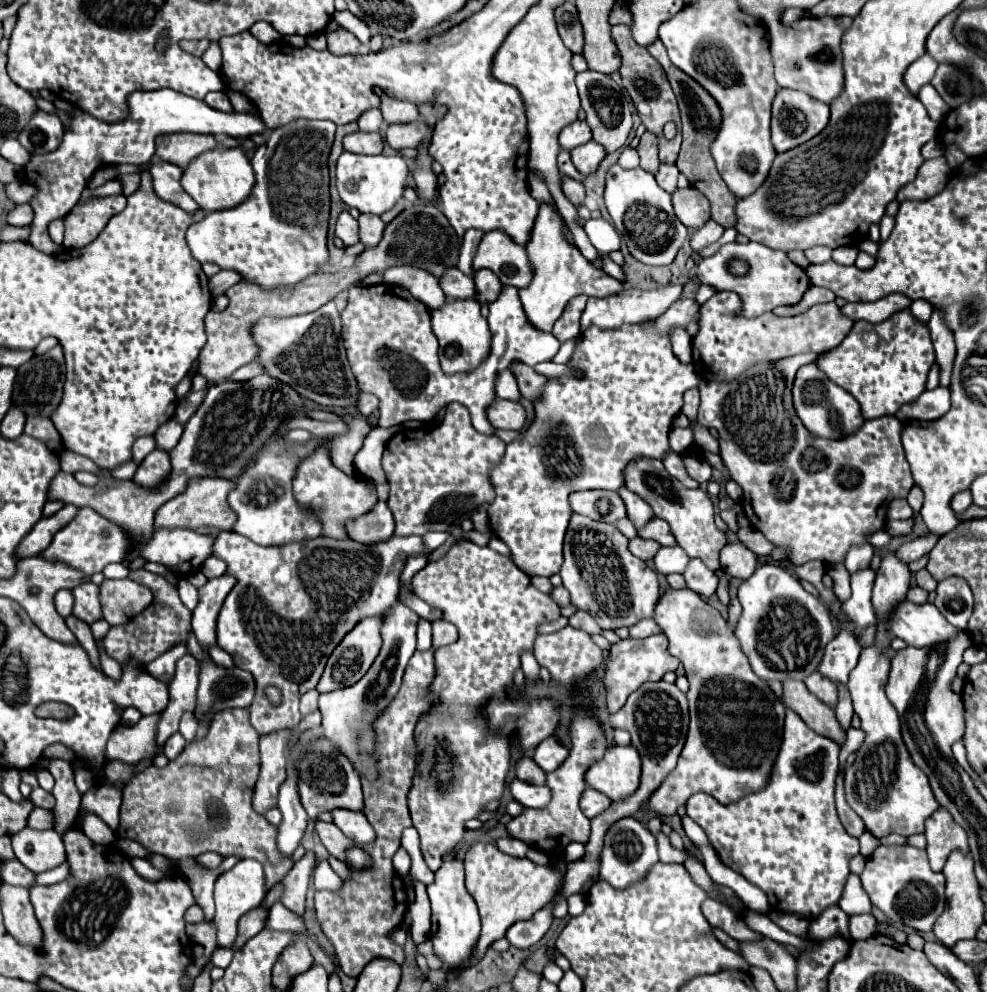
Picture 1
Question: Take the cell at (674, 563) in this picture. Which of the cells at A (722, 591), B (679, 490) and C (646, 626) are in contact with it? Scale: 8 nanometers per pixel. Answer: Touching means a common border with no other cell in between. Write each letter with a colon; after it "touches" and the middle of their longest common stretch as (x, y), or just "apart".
A: apart
B: touches (683, 550)
C: apart

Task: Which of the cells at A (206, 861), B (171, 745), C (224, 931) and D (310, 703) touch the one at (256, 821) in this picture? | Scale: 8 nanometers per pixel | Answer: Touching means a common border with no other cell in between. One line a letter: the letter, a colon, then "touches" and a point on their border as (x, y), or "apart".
A: touches (210, 851)
B: touches (179, 753)
C: touches (262, 869)
D: apart

